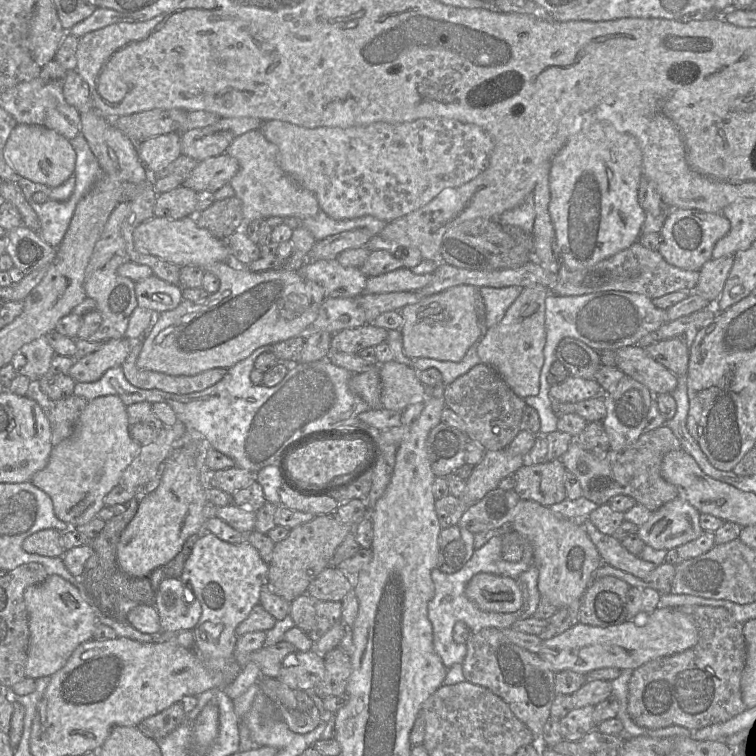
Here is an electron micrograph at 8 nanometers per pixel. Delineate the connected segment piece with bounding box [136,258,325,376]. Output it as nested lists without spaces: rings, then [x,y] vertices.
[[[230,258],[228,261],[201,267],[219,278],[219,290],[198,303],[183,298],[175,309],[160,313],[143,342],[137,367],[171,376],[193,376],[214,368],[229,369],[259,347],[299,336],[312,325],[325,299],[325,291],[320,284],[305,279],[294,270],[270,269],[254,272],[245,266]]]

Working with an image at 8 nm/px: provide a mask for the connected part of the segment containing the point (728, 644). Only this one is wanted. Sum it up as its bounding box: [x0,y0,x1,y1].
[628,605,750,730]

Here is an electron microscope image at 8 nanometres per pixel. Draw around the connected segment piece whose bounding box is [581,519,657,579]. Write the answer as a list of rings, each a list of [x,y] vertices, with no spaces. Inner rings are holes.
[[[589,519],[581,520],[590,540],[595,545],[602,563],[644,579],[657,567],[654,563],[629,553],[612,535],[606,535],[591,523]]]

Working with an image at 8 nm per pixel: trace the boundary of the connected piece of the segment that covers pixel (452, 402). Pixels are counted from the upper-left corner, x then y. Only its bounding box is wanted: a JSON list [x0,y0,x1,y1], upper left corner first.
[444,363,524,451]

